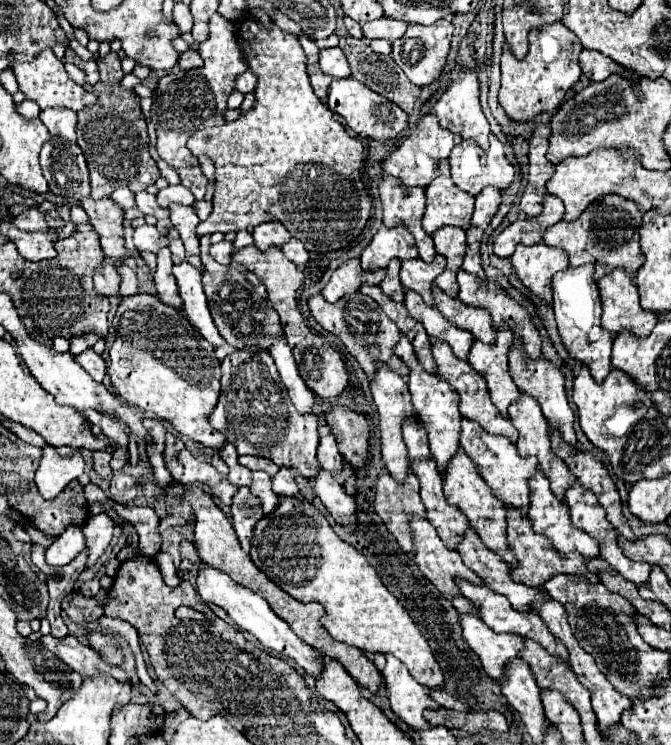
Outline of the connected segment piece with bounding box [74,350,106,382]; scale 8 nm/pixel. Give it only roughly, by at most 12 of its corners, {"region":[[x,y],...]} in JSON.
{"region":[[86,350],[74,360],[102,382],[106,364],[94,350]]}

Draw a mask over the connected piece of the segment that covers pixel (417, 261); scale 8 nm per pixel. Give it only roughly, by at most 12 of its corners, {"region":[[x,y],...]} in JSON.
{"region":[[446,258],[432,262],[404,260],[400,280],[418,292],[426,304],[432,300],[432,282],[446,268]]}

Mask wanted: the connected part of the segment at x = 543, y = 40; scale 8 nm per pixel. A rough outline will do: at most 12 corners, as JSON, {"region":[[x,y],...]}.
{"region":[[560,22],[502,54],[500,106],[512,120],[554,112],[580,80],[582,44]]}

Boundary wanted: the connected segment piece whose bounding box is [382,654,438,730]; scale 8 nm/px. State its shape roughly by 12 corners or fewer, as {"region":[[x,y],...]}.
{"region":[[386,654],[382,676],[392,712],[410,728],[428,728],[422,712],[438,702]]}

